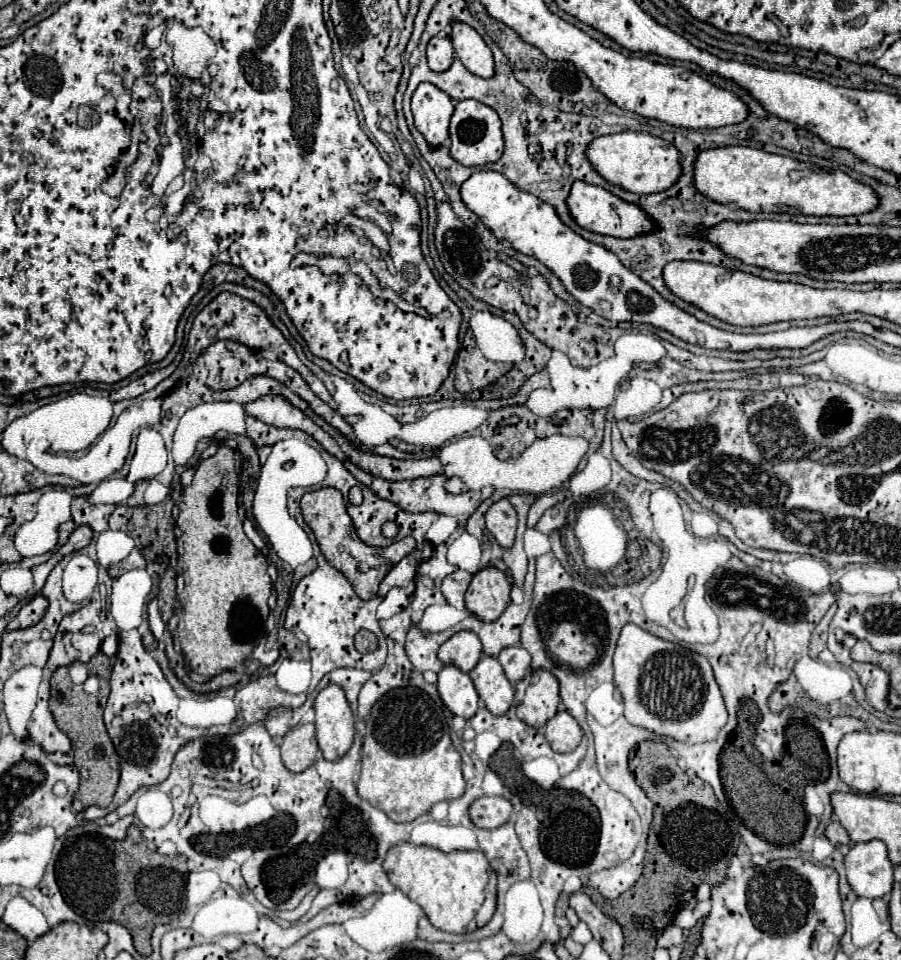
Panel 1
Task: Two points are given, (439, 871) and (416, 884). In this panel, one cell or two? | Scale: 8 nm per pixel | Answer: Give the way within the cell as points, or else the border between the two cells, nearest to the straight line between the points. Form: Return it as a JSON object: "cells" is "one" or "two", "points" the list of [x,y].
{"cells":"one","points":[[427,869]]}

